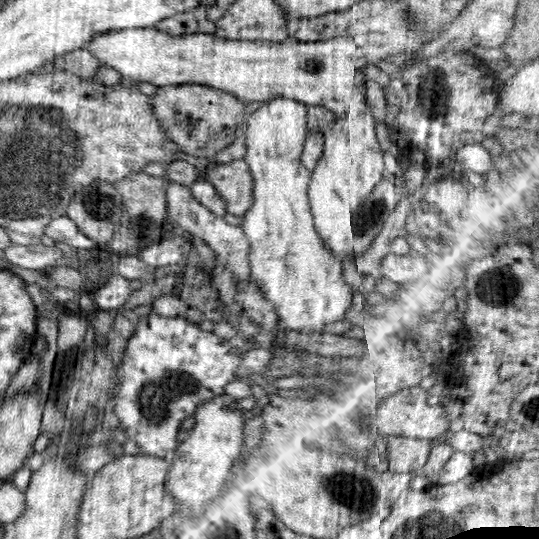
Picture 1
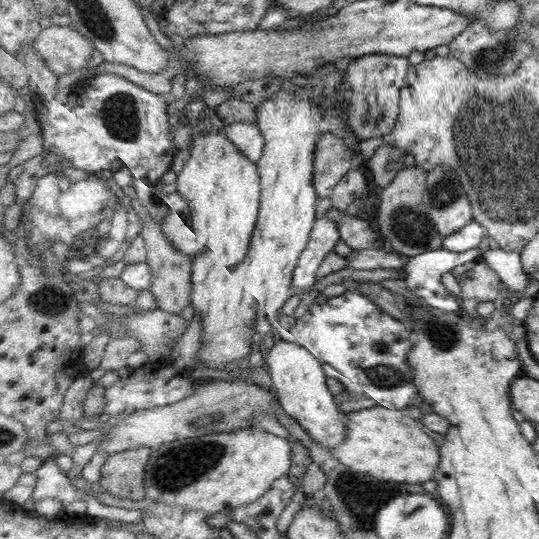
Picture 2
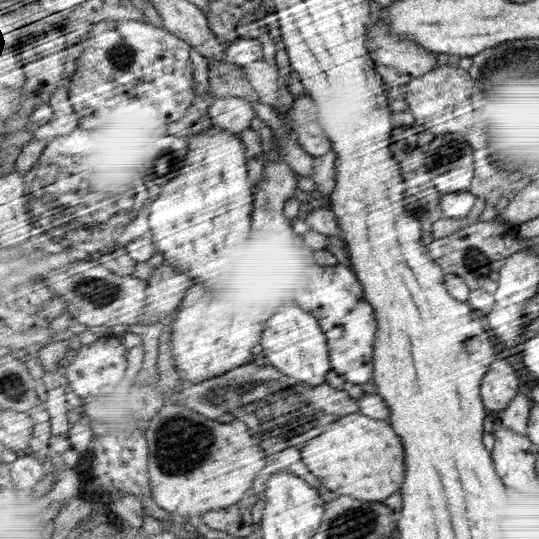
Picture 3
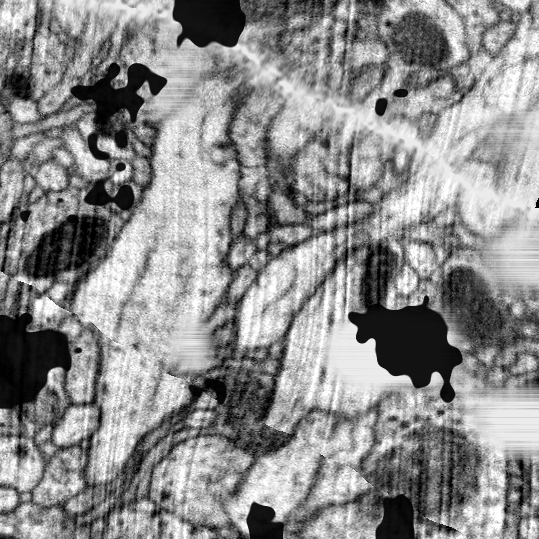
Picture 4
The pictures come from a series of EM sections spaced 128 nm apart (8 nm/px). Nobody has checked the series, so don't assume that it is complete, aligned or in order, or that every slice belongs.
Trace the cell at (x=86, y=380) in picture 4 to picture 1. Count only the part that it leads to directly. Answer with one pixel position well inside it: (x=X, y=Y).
(x=14, y=433)

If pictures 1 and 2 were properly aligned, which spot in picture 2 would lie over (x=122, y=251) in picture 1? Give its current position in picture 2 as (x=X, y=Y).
(x=421, y=249)

